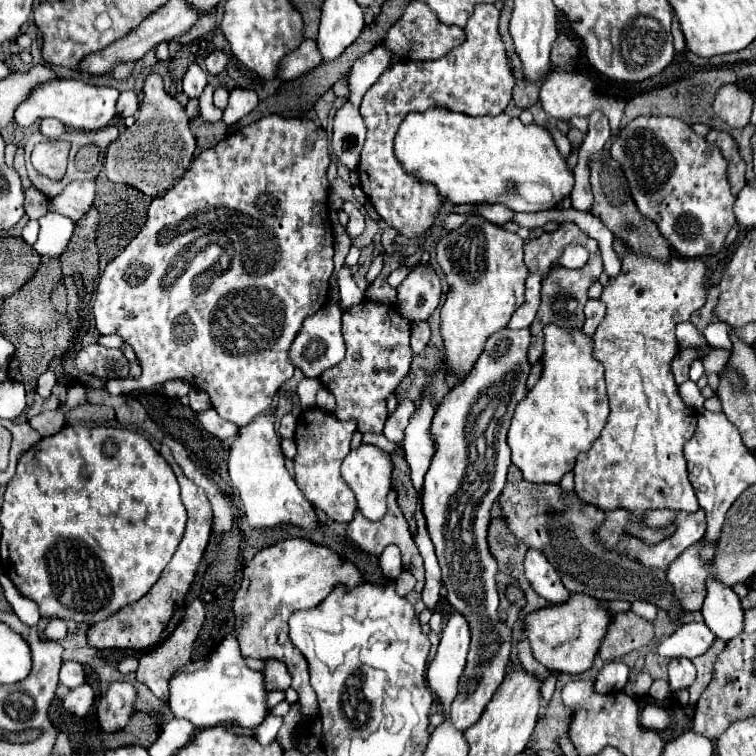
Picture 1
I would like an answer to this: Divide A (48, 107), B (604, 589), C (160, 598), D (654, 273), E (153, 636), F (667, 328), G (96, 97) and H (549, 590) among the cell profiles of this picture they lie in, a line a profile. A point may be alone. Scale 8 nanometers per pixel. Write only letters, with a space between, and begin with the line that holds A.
A G
B
C E
D F
H

